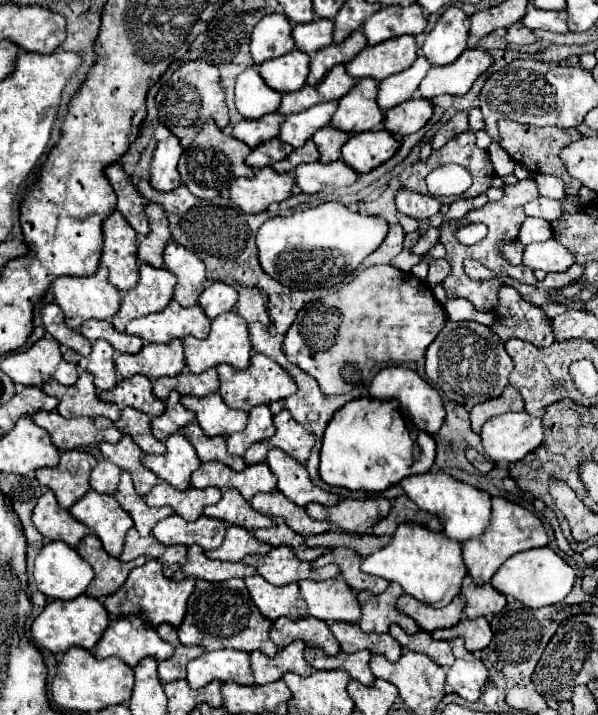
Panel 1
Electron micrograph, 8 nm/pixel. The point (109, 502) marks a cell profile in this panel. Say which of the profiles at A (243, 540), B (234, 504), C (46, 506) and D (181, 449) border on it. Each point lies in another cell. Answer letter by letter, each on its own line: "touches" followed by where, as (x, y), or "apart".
A: apart
B: apart
C: touches (79, 520)
D: apart

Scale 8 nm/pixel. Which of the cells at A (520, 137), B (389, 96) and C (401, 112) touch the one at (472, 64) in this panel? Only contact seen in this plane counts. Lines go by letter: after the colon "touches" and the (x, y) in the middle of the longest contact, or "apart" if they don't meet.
A: apart
B: touches (421, 80)
C: touches (424, 97)

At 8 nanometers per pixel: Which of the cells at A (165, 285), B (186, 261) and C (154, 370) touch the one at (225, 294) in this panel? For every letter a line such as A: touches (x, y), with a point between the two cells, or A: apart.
A: apart
B: touches (202, 292)
C: apart

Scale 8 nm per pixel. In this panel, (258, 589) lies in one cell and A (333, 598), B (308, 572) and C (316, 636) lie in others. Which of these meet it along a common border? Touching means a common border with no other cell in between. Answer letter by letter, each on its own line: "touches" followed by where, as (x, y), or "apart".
A: touches (302, 598)
B: touches (273, 583)
C: touches (290, 618)

